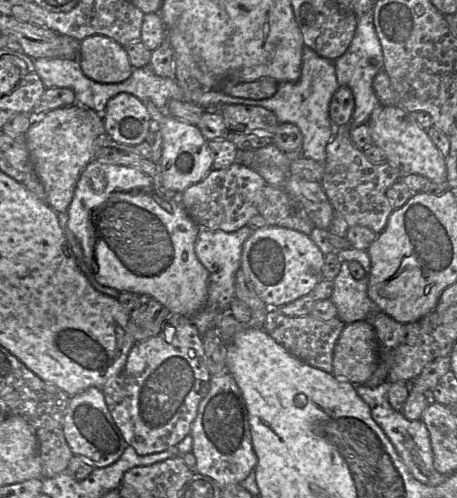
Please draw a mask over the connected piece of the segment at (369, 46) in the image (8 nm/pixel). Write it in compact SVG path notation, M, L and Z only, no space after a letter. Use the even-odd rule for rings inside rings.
M371 10L361 17L358 17L357 28L346 52L334 60L335 72L339 86L345 85L351 88L354 97L354 112L348 126L356 127L367 123L372 112L381 103L373 89L373 79L377 73L383 70L383 51L380 40L377 36L374 20L374 10Z

